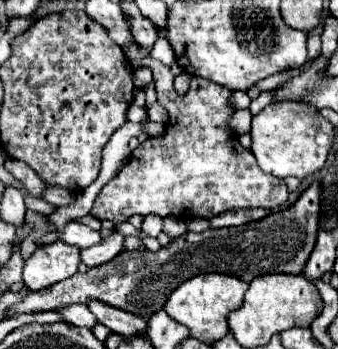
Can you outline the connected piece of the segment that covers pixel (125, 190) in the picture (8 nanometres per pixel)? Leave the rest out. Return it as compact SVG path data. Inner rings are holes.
M147 57L141 60L137 69L150 67L153 74L153 82L157 86L157 102L167 108L169 122L167 132L161 138L147 138L143 144L139 144L137 150L133 150L131 160L121 168L121 172L111 178L103 188L101 194L97 194L91 216L99 220L111 220L113 224L127 222L133 214L157 214L157 216L199 216L199 218L215 218L227 210L237 208L277 208L287 202L287 186L279 178L271 178L271 174L265 174L251 152L241 148L239 140L233 138L233 134L227 128L227 120L233 116L233 108L229 106L231 90L209 82L205 78L193 76L191 88L185 96L179 96L173 88L173 74L170 67L162 62Z

